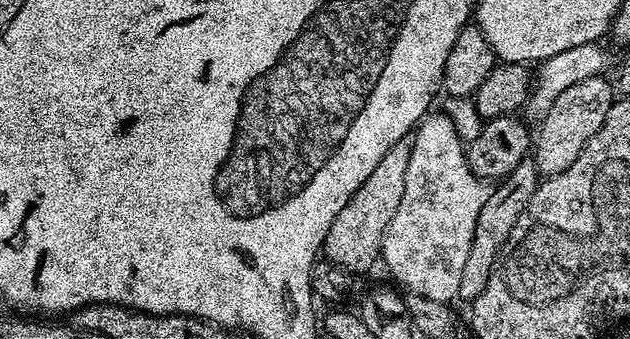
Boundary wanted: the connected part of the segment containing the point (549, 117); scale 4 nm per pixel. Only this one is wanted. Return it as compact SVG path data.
M601 75L582 79L574 83L574 87L566 87L562 95L547 102L548 110L545 111L540 126L534 129L534 148L530 153L531 160L536 162L537 174L541 178L553 177L566 171L566 167L570 167L570 163L578 159L582 147L590 143L594 131L598 131L598 127L606 123L606 115L614 100L613 82L611 85L606 78L607 76Z

